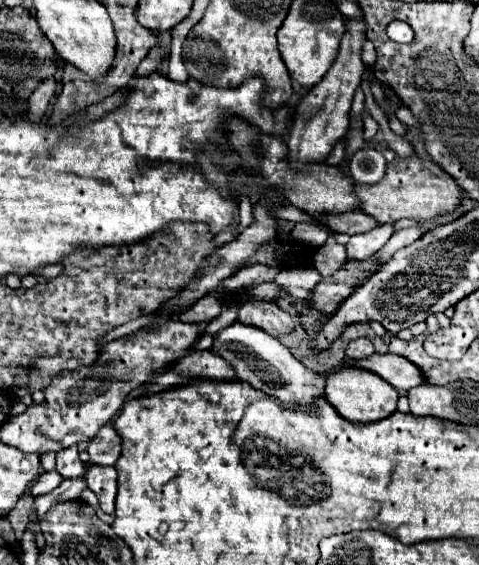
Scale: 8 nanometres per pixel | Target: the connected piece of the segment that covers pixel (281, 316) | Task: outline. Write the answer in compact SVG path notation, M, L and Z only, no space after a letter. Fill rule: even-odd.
M244 303L238 321L244 325L258 327L274 337L294 331L292 317L286 311L282 311L276 303Z

